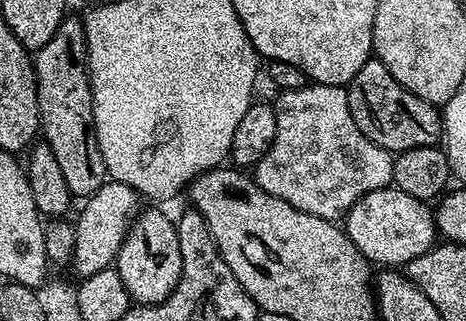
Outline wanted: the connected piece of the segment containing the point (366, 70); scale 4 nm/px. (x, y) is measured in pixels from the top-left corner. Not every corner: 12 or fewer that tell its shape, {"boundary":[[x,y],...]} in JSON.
{"boundary":[[376,57],[345,93],[360,133],[386,151],[432,147],[439,108]]}

